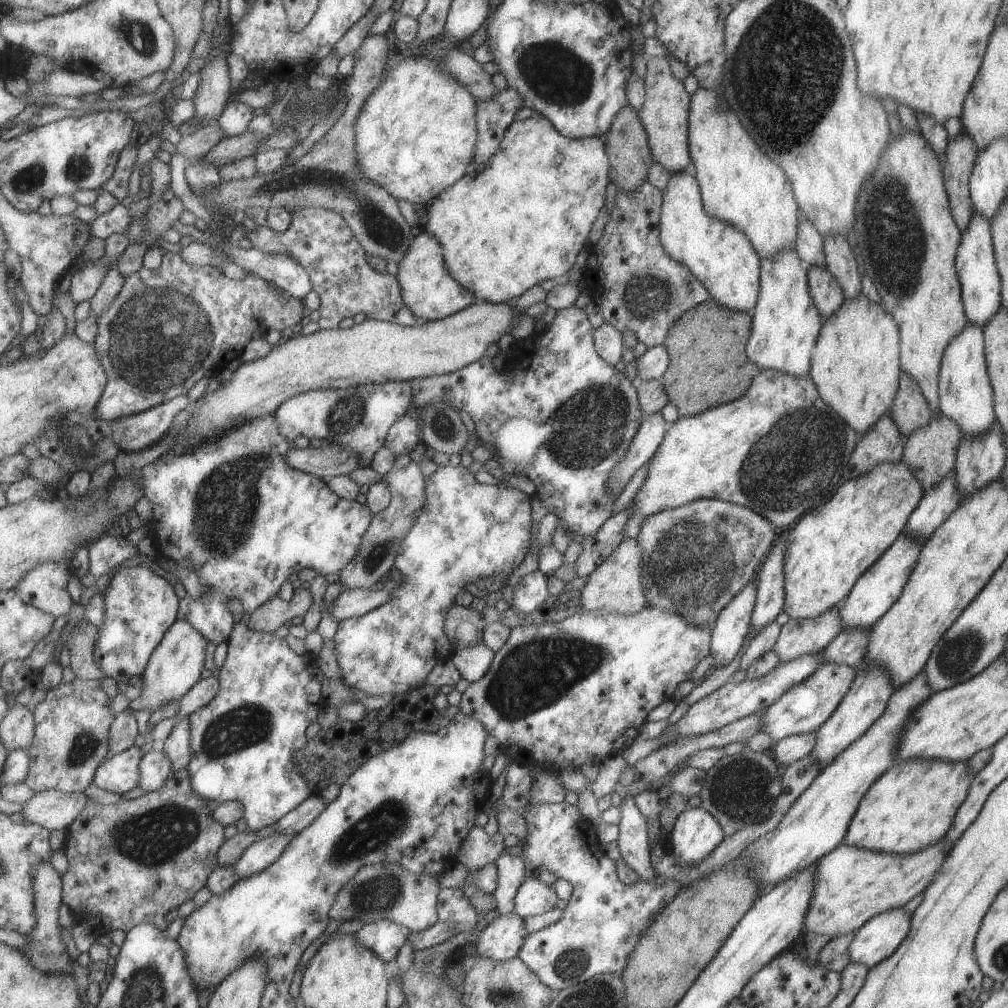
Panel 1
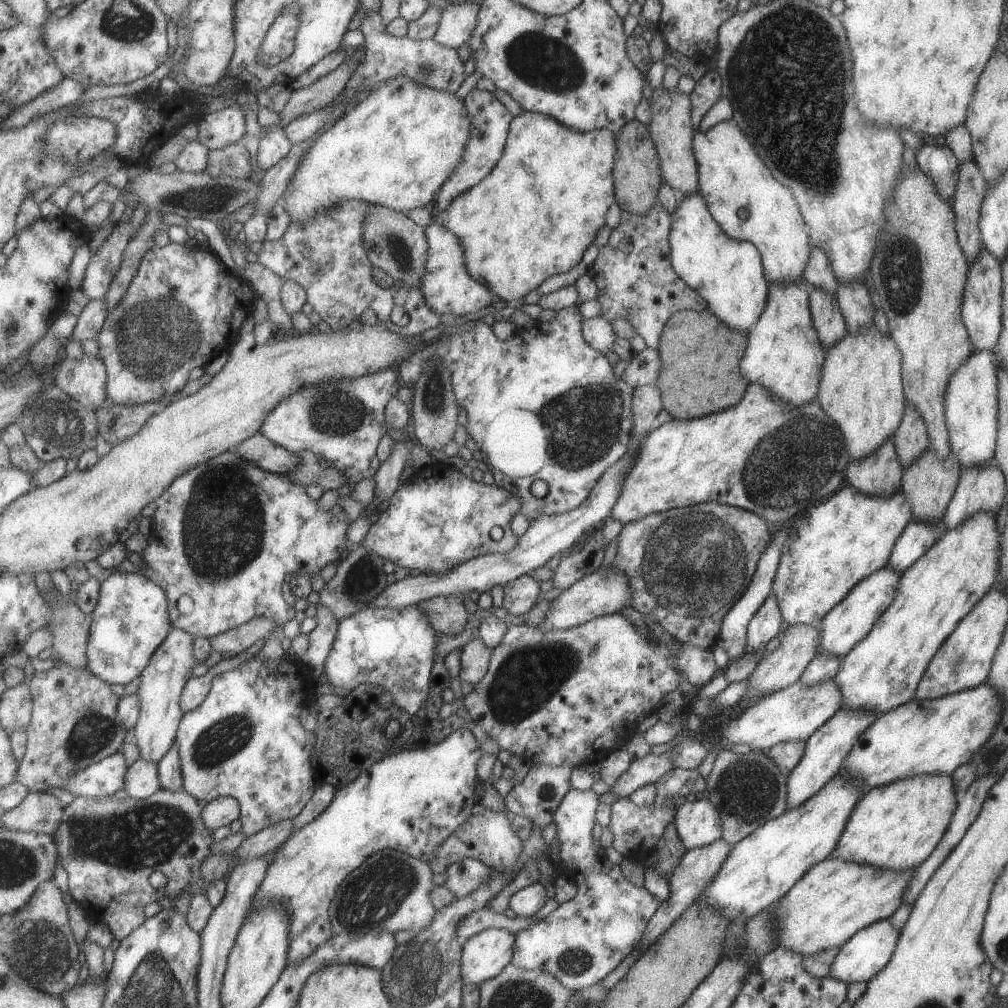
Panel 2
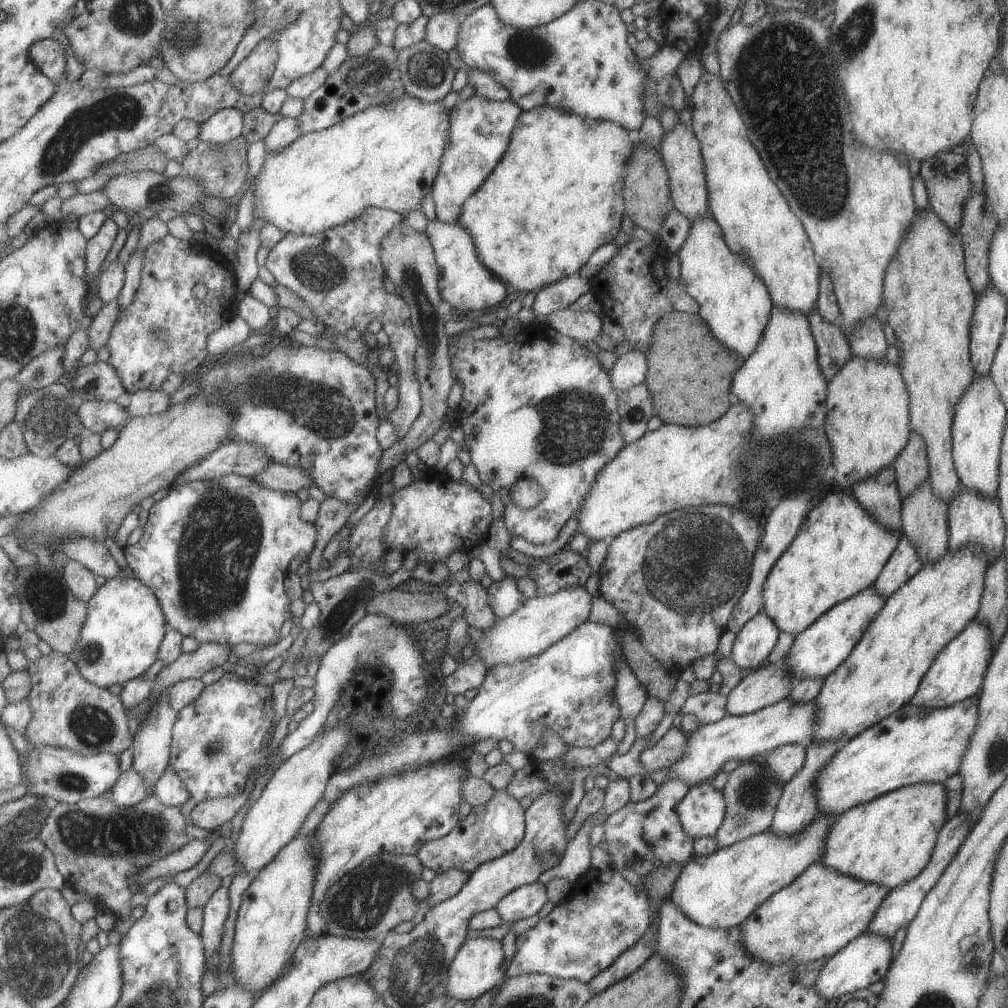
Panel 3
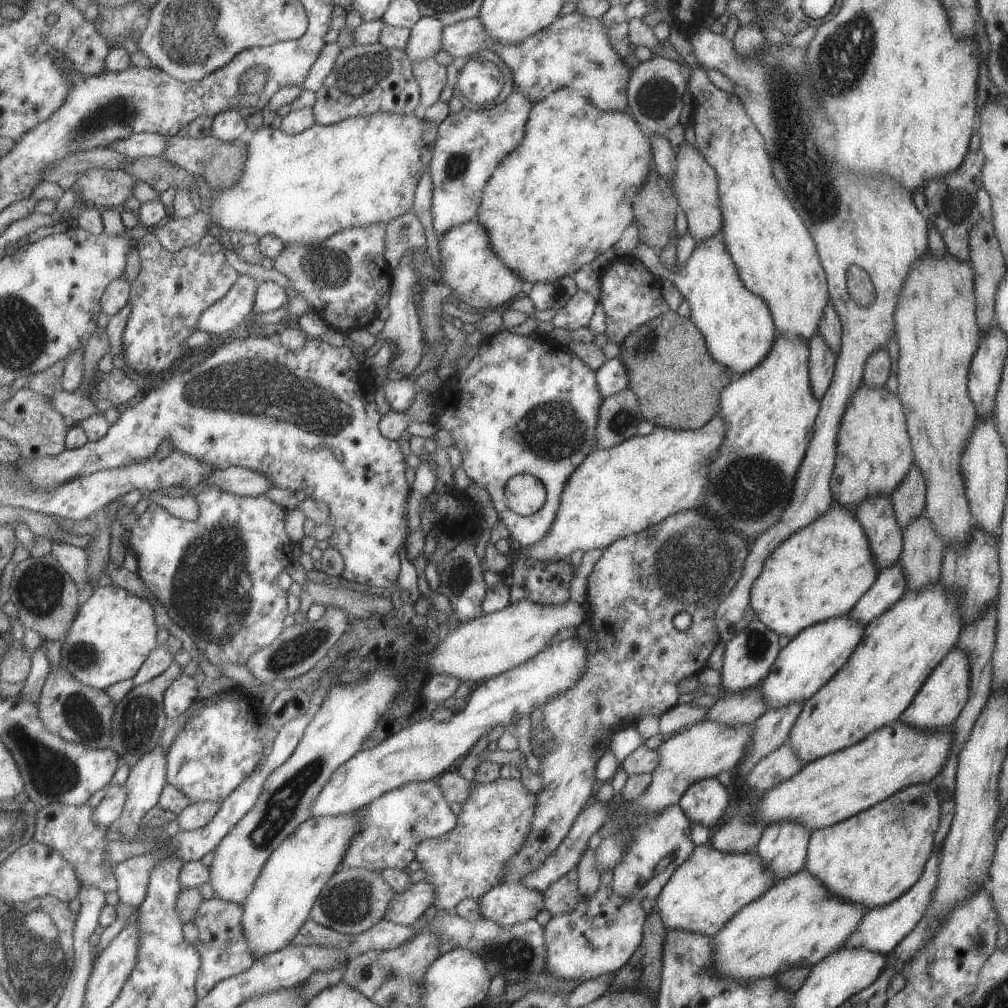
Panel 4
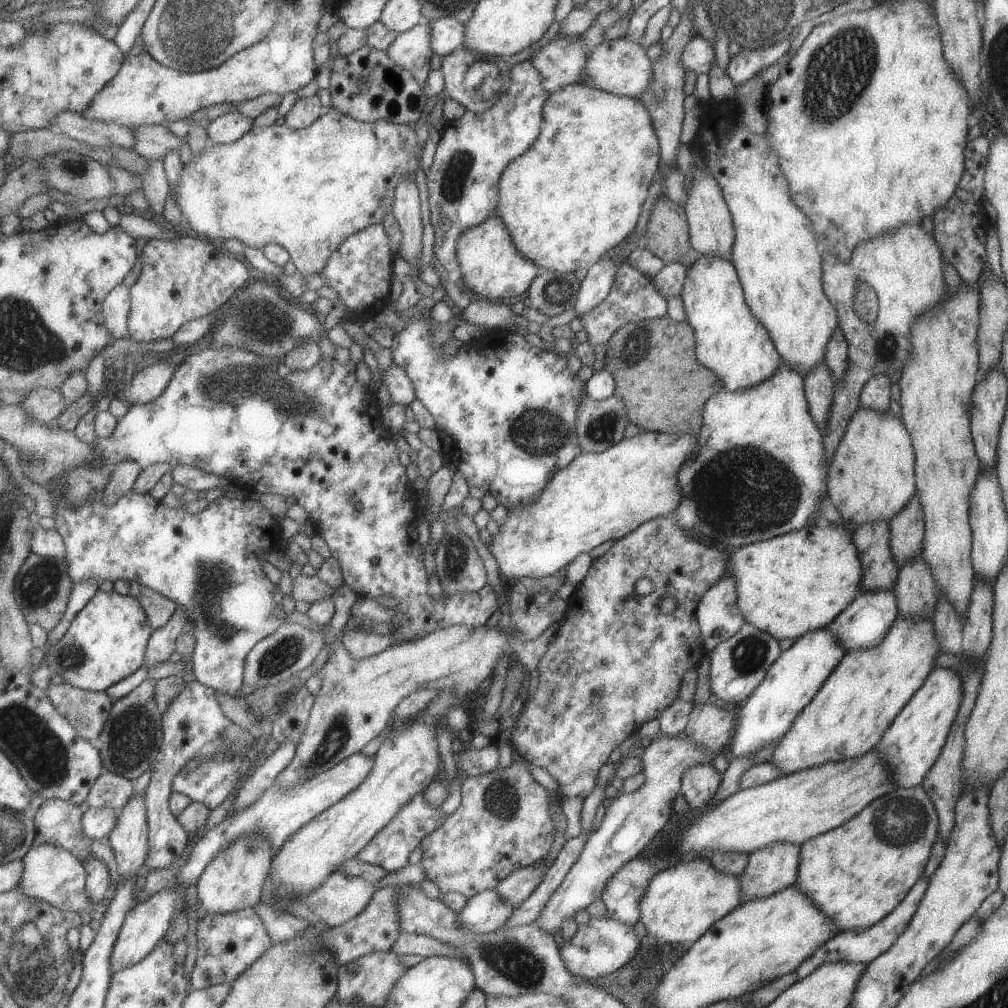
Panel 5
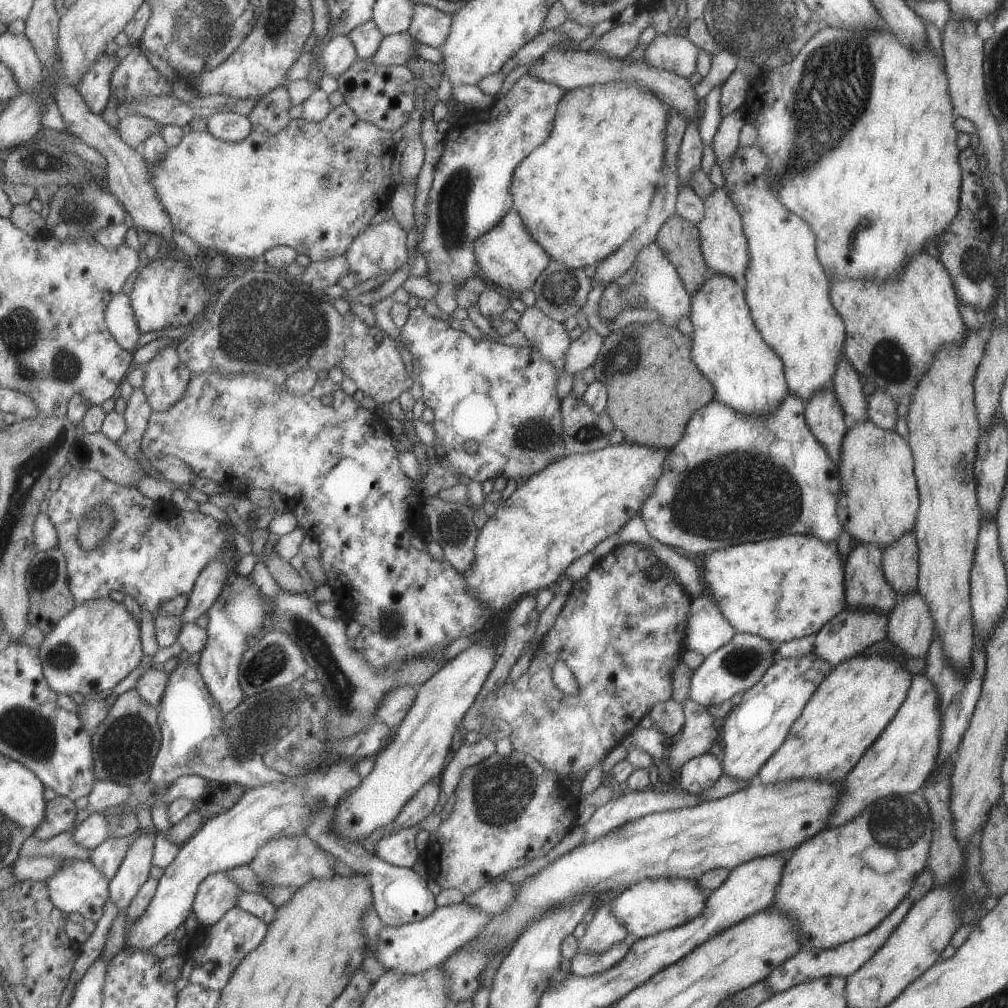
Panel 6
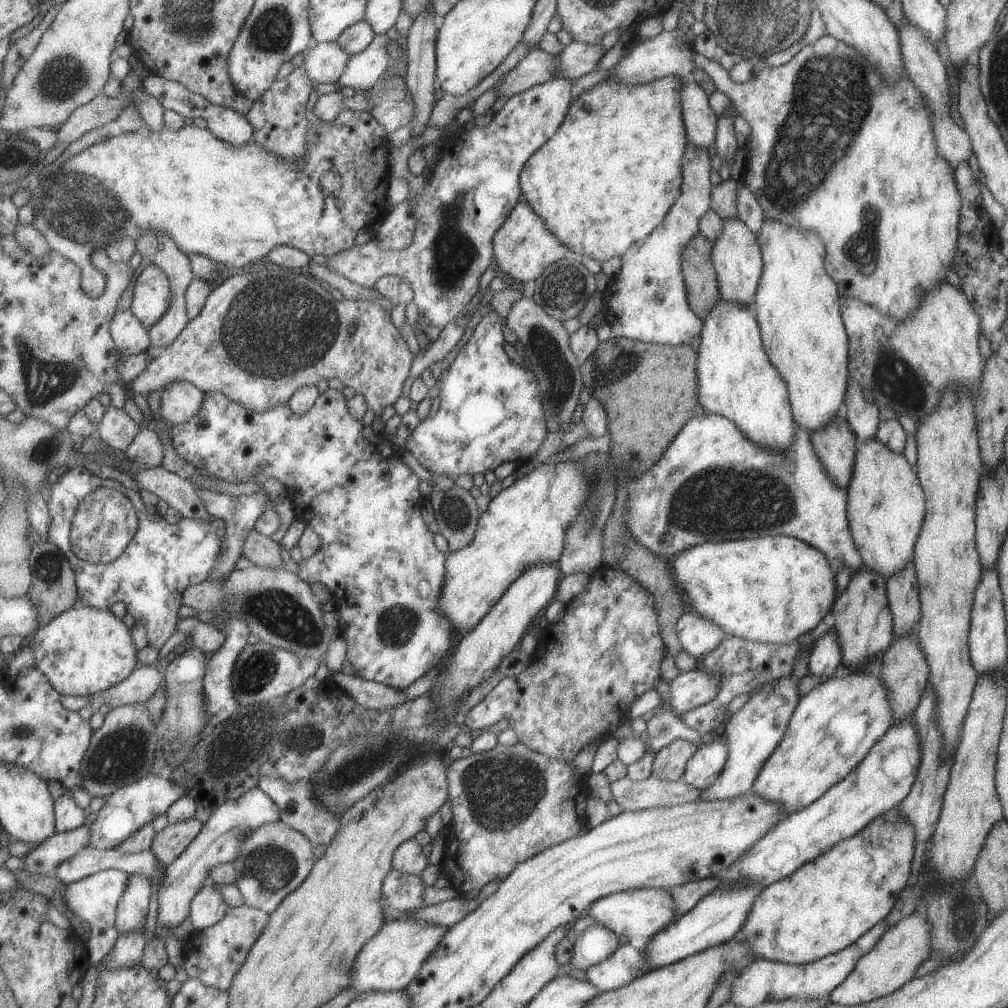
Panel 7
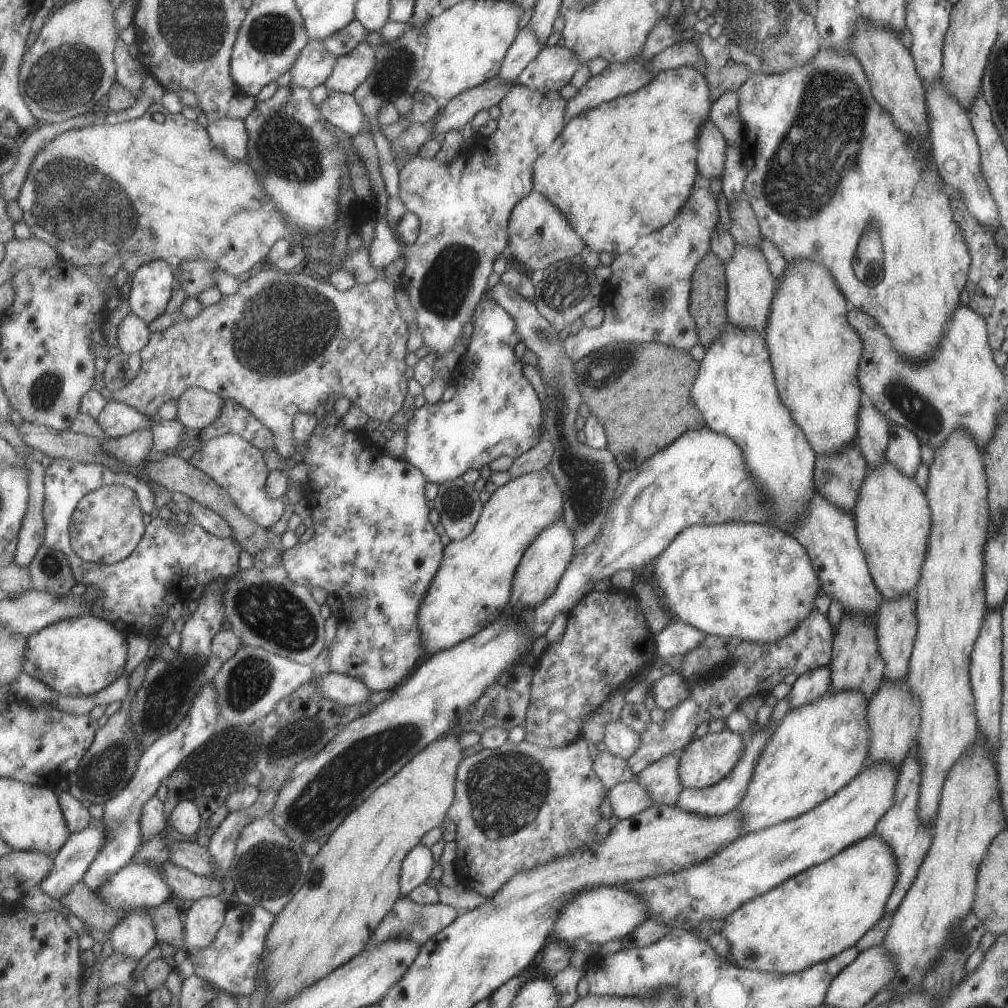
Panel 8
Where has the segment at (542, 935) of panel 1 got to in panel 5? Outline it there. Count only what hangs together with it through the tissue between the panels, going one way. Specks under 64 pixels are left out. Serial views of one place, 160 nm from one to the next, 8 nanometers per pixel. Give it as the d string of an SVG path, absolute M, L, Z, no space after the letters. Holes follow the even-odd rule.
M606 912L600 917L590 917L587 923L579 925L571 938L566 941L563 939L558 953L564 967L572 975L588 980L608 975L621 968L635 956L638 943L637 936L633 933L633 926L611 918Z

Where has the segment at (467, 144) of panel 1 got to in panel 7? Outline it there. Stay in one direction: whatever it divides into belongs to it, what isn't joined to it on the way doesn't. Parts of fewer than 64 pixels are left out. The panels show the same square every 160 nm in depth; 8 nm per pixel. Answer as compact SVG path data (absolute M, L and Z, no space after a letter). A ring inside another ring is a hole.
M341 109L339 114L332 121L320 121L318 124L309 123L307 136L307 154L303 159L298 161L286 161L280 156L267 152L257 141L251 140L243 146L235 146L234 144L219 138L207 126L207 128L198 128L195 125L184 126L183 128L173 131L168 127L158 133L149 125L145 128L135 131L134 133L123 132L122 136L110 139L104 138L102 142L95 143L79 154L68 158L67 162L52 175L42 179L32 188L31 202L36 208L36 219L34 225L48 238L51 250L59 251L63 256L77 262L82 268L82 285L89 296L99 298L106 289L106 281L103 272L93 266L92 254L101 249L106 249L110 244L116 243L119 239L127 239L133 237L139 240L143 231L157 231L161 235L170 234L173 240L178 244L183 252L189 256L202 254L212 258L215 262L225 265L227 268L245 268L252 263L258 263L264 260L265 256L274 246L285 245L295 247L304 252L308 257L314 254L330 257L338 252L350 249L353 246L353 240L359 228L368 230L372 223L380 214L385 198L386 188L388 187L390 174L390 144L386 136L384 128L371 116L367 111L354 111L351 109ZM335 169L342 180L340 189L334 194L321 194L319 188L319 176L325 170Z

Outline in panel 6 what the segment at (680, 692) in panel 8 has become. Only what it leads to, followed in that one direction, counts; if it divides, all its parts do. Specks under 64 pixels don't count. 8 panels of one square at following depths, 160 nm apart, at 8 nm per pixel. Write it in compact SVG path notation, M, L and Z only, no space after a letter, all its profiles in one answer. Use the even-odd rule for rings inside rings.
M735 633L724 645L721 645L717 650L704 657L701 665L692 672L689 685L689 699L705 708L717 706L724 700L729 700L736 692L743 692L751 688L777 658L779 656L776 653L775 645L768 640L751 633Z

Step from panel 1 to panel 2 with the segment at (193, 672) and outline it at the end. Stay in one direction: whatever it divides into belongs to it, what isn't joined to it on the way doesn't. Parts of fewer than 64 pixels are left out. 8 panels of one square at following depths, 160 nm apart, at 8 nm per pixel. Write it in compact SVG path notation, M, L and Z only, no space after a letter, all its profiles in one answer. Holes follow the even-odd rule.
M174 626L168 639L156 650L151 662L139 676L141 714L134 732L145 760L158 763L176 743L180 722L184 717L180 700L187 683L193 678L193 668L198 663L193 656L193 642L195 637L192 634Z

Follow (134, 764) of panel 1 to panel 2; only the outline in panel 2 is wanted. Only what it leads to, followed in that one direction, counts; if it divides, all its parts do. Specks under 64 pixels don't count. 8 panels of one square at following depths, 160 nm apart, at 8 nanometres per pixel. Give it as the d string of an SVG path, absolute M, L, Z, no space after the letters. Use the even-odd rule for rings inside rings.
M120 750L70 777L67 791L77 797L113 796L126 788L129 767L123 750Z

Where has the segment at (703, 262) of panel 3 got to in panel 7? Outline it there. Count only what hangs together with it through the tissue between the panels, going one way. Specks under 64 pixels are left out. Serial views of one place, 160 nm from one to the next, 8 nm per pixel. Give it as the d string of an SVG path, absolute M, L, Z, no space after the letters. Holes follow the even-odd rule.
M719 298L702 320L696 350L698 402L706 412L724 416L759 447L786 451L792 443L794 420L785 381L769 362L751 306Z

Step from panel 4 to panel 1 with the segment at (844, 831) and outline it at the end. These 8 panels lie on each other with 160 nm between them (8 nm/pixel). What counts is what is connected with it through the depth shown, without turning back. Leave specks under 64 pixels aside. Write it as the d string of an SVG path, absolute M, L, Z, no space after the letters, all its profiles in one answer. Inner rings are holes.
M901 759L861 797L845 833L847 845L895 854L924 849L945 836L973 778L967 761Z

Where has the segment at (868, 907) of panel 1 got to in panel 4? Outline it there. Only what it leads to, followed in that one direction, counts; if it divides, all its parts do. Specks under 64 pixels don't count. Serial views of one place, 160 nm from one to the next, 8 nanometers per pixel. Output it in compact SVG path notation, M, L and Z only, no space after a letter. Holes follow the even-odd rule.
M801 869L773 883L773 886L753 902L738 910L712 938L714 975L720 979L751 980L775 977L795 966L811 967L829 953L839 949L857 928L866 908L834 895L810 872Z

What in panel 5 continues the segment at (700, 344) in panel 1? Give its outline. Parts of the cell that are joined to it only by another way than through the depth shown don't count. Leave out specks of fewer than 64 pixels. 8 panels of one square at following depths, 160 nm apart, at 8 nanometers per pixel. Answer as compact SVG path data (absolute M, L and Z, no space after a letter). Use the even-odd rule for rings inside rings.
M667 315L661 319L647 319L620 326L606 342L603 368L607 369L616 381L615 394L625 403L628 420L645 431L669 433L697 433L702 425L704 402L723 389L719 380L709 380L709 370L697 362L694 355L694 332L685 320L672 321Z

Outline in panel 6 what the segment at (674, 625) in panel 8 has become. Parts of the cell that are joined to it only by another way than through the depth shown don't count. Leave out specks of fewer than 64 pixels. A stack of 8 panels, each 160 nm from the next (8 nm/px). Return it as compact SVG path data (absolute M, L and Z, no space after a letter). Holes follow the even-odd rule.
M705 591L691 600L684 640L688 650L706 657L729 641L735 633L713 595Z

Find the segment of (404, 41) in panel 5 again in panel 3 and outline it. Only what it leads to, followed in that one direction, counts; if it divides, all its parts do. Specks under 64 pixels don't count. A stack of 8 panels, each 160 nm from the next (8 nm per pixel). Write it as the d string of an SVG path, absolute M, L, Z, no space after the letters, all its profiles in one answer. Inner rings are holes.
M438 13L429 17L425 24L425 42L443 52L451 50L457 42L457 28L460 20L453 14Z

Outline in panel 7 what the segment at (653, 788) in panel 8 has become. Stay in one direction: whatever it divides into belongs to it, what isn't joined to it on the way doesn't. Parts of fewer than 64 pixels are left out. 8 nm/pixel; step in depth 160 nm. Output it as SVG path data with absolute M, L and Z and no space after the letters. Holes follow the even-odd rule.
M675 739L658 750L652 760L652 774L655 779L679 781L687 759L697 750L699 744Z

